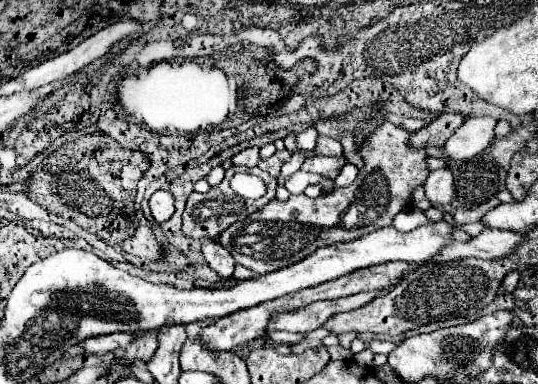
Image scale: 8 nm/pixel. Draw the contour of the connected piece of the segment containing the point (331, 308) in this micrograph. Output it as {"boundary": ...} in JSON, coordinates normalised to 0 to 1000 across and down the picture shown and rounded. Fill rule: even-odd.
{"boundary":[[[684,758],[684,763],[662,763],[651,773],[636,773],[636,779],[617,779],[617,784],[591,784],[569,799],[558,799],[550,810],[539,815],[524,815],[524,820],[509,820],[494,872],[509,857],[520,862],[543,862],[543,867],[576,867],[584,857],[591,857],[595,846],[602,846],[617,820],[625,815],[639,815],[639,810],[658,810],[665,799],[677,799],[680,789],[688,789],[695,773],[703,773],[710,758]]]}

